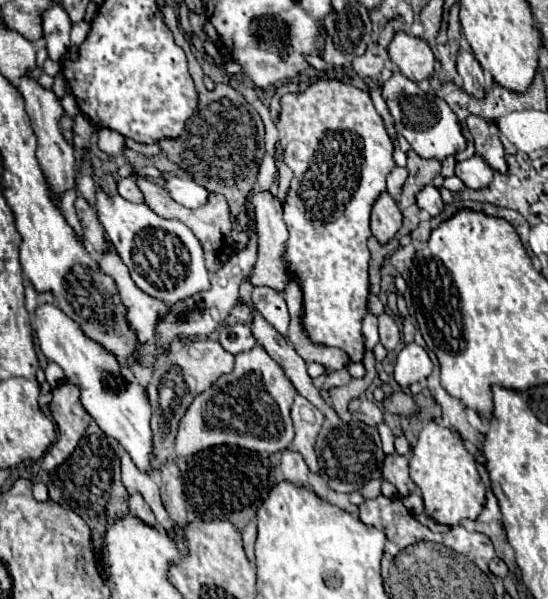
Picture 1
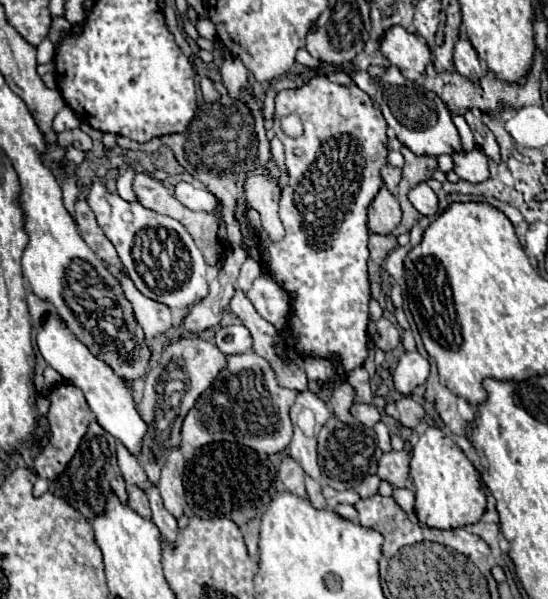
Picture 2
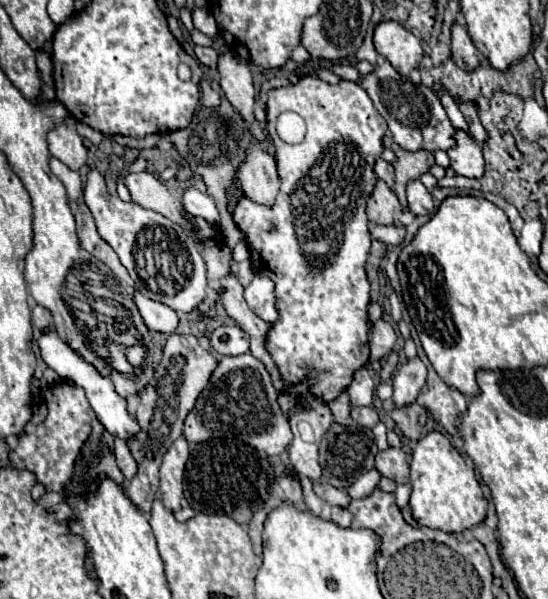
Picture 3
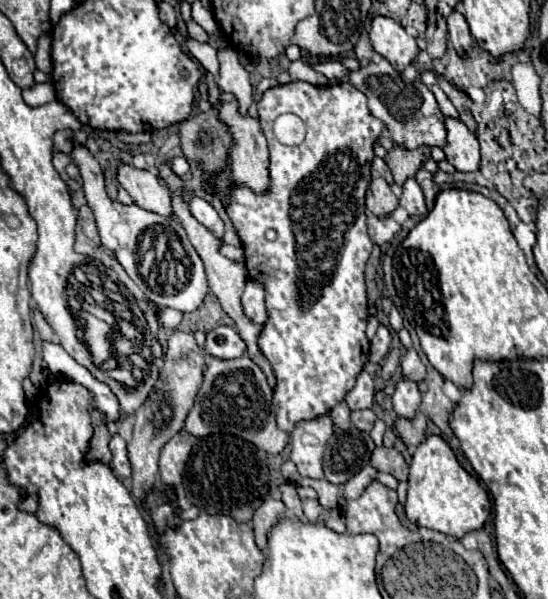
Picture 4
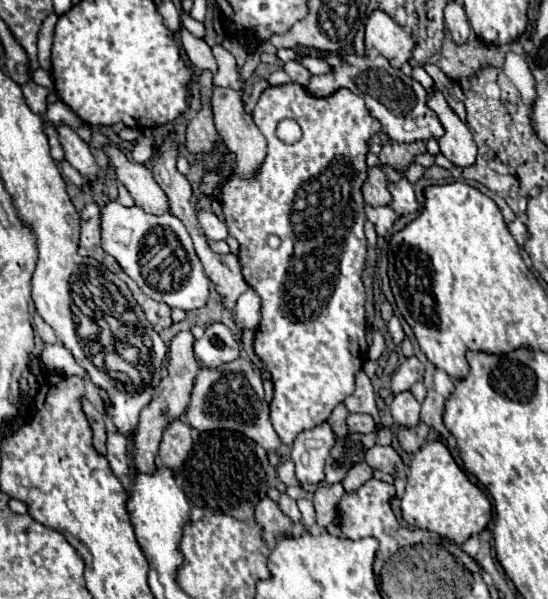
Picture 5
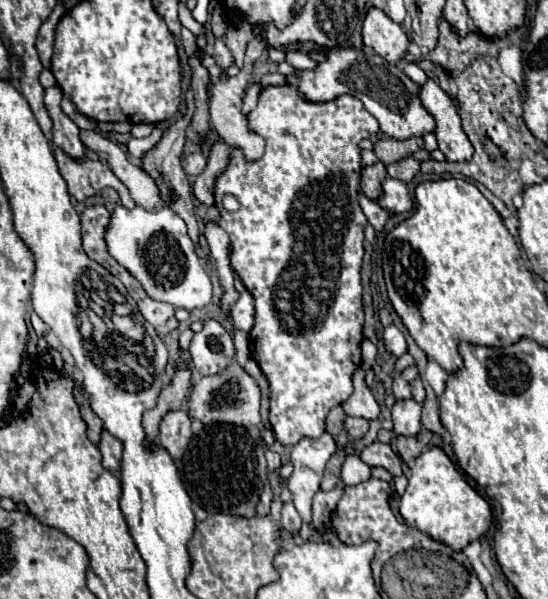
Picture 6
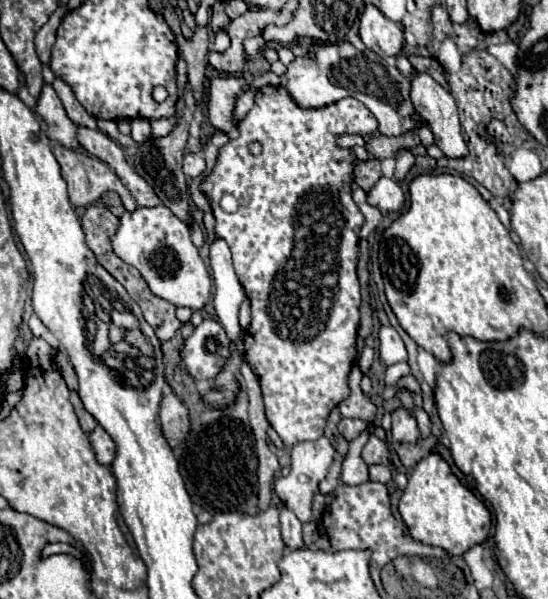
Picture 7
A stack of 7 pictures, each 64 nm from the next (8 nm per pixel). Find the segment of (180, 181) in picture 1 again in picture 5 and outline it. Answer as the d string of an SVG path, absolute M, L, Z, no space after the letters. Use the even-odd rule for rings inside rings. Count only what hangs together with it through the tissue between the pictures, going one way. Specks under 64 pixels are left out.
M210 210L208 212L198 212L198 220L200 220L200 226L202 226L208 240L220 242L220 240L228 238L226 224L222 220L218 220L214 212L210 212Z

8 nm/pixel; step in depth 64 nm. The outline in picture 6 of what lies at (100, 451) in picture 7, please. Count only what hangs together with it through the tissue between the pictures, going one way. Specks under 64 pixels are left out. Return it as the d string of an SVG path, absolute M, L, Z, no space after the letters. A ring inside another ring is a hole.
M104 430L102 436L100 436L98 450L102 454L102 466L108 468L108 470L112 470L112 472L118 472L118 468L120 468L120 456L122 456L122 444L120 444L120 440L116 440L114 436L110 436Z

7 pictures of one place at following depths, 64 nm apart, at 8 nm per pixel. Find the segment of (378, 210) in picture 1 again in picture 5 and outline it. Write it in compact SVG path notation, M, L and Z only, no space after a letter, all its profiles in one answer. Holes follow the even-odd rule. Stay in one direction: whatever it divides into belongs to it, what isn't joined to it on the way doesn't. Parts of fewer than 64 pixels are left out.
M374 166L368 170L368 178L362 186L362 194L366 204L370 206L386 206L390 200L390 192L388 192L388 180L386 174L382 170L382 166Z

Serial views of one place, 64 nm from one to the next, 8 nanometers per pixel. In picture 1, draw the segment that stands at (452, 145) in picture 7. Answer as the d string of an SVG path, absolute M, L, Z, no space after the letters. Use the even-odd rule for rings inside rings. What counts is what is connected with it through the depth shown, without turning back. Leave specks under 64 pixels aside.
M478 154L464 162L456 162L456 176L468 188L484 188L492 182L492 168L488 168L486 160Z

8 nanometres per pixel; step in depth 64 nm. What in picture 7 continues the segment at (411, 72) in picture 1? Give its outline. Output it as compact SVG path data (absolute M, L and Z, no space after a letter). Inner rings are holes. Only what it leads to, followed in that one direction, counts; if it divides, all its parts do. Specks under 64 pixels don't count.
M366 4L360 16L360 38L366 48L374 50L382 58L392 58L402 50L402 28L400 24L386 18L376 6Z

